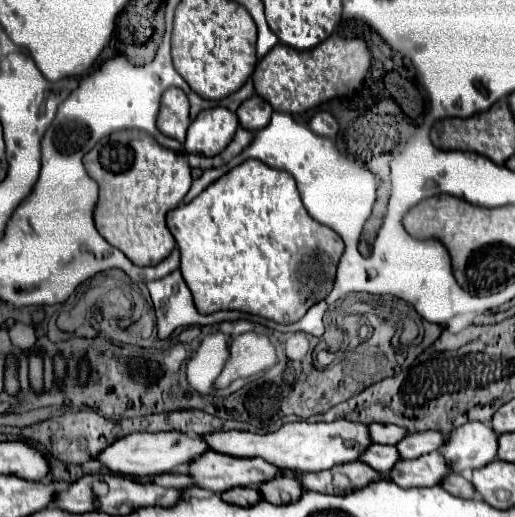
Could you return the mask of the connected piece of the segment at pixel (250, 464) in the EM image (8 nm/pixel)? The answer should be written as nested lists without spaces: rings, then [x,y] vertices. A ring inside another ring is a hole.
[[[202,452],[196,456],[196,460],[188,462],[186,474],[194,480],[194,486],[210,490],[210,492],[224,492],[236,486],[260,486],[262,482],[280,476],[280,470],[260,458],[232,458],[232,456],[222,456],[218,452]]]

